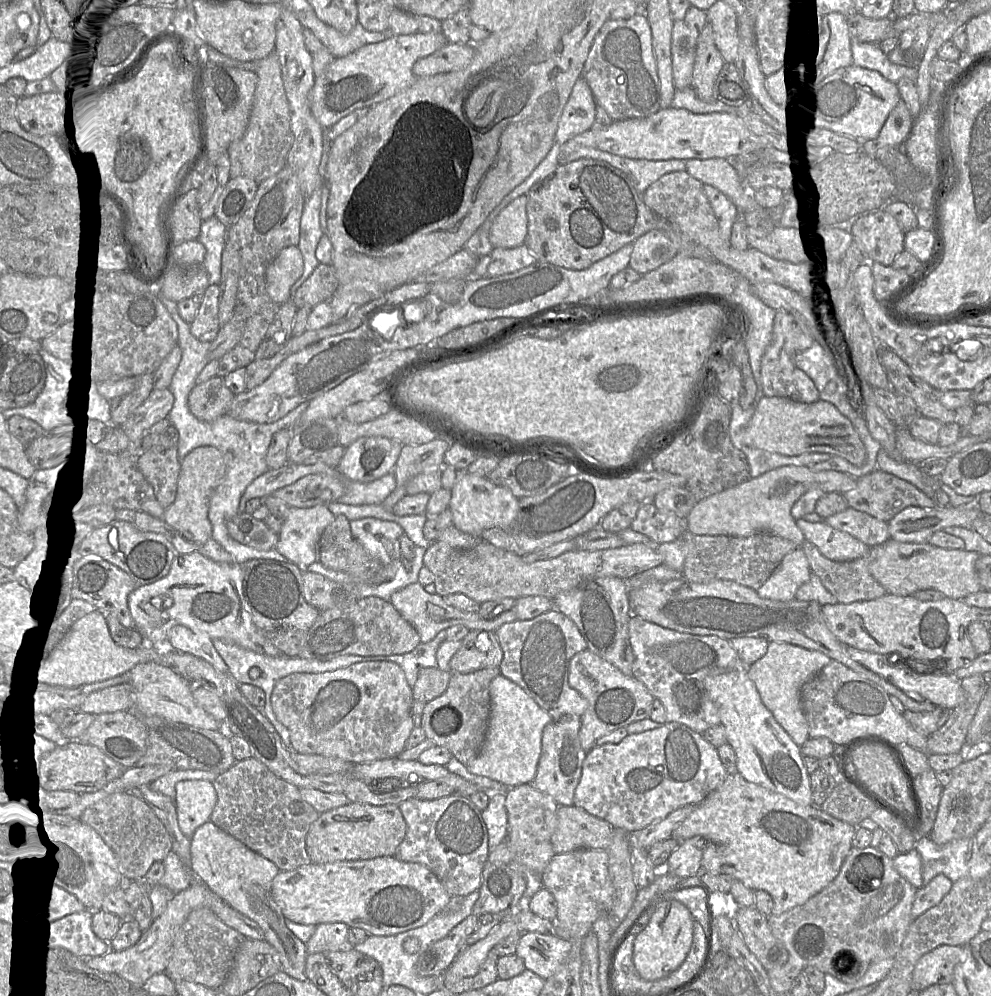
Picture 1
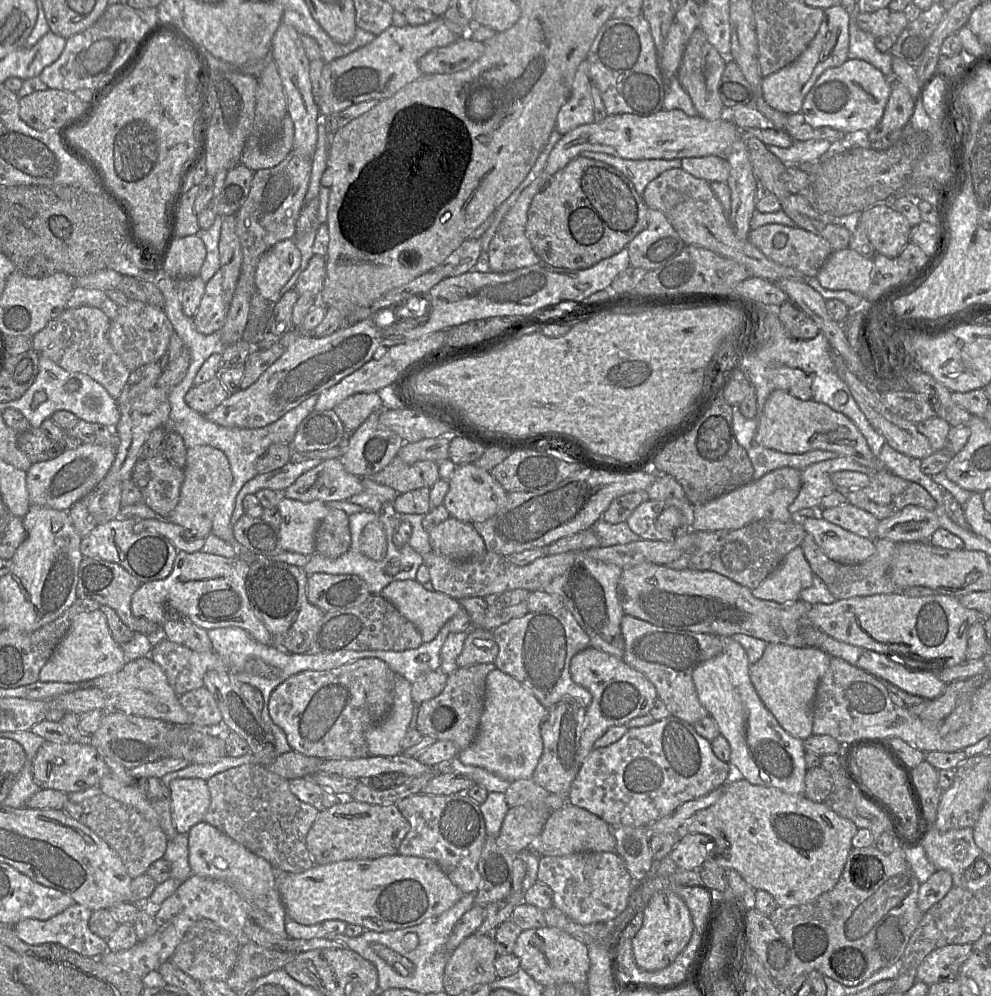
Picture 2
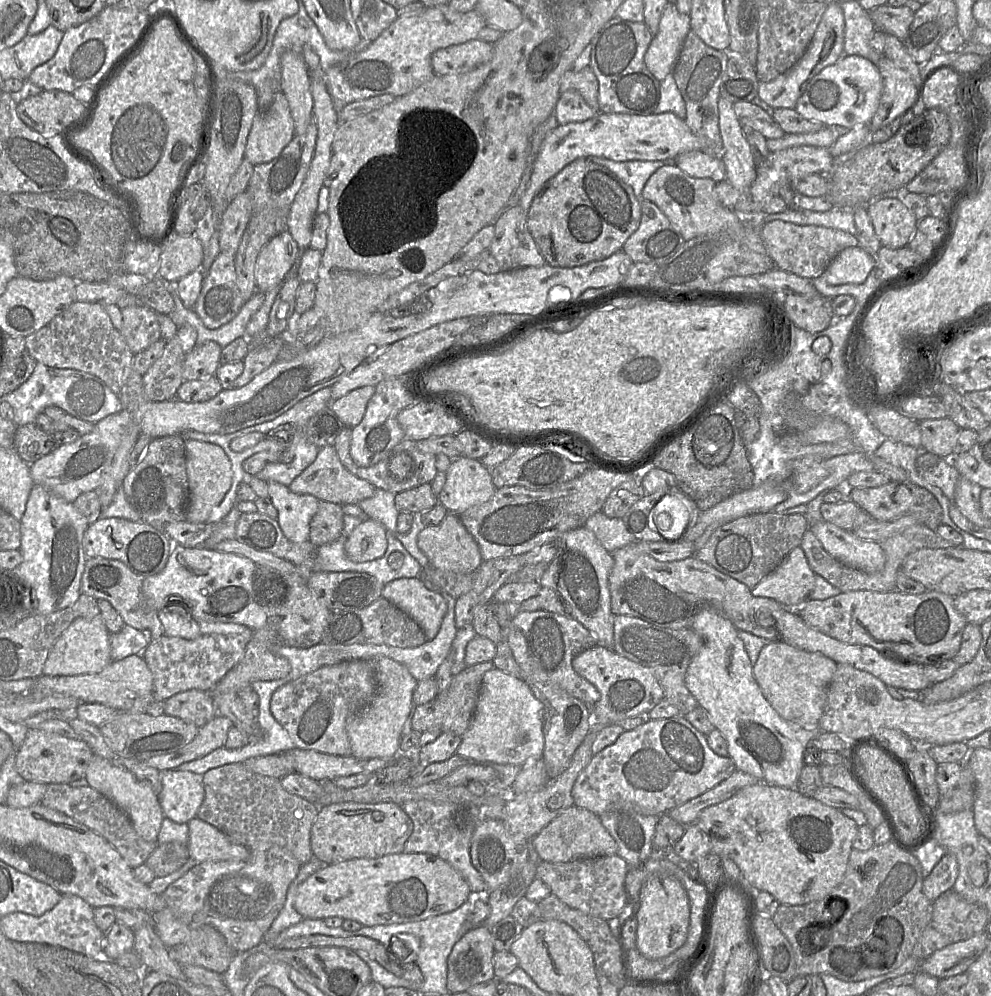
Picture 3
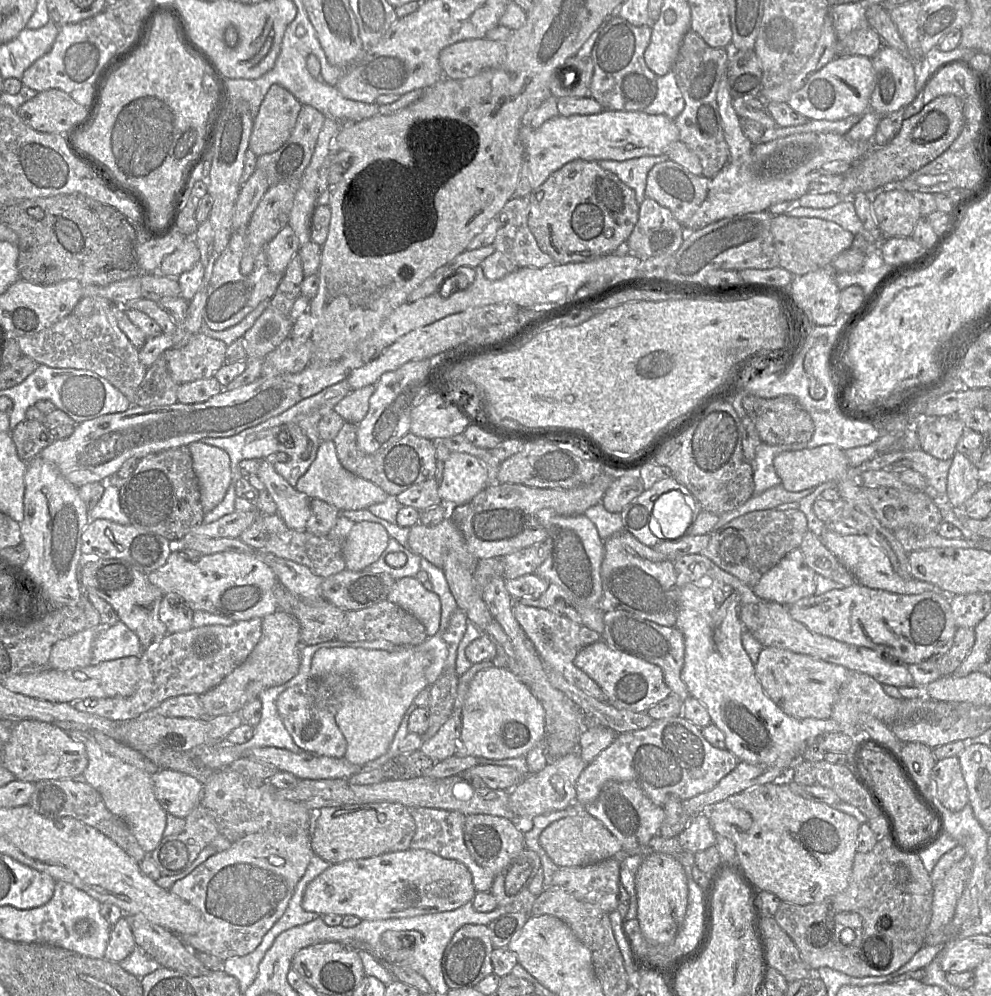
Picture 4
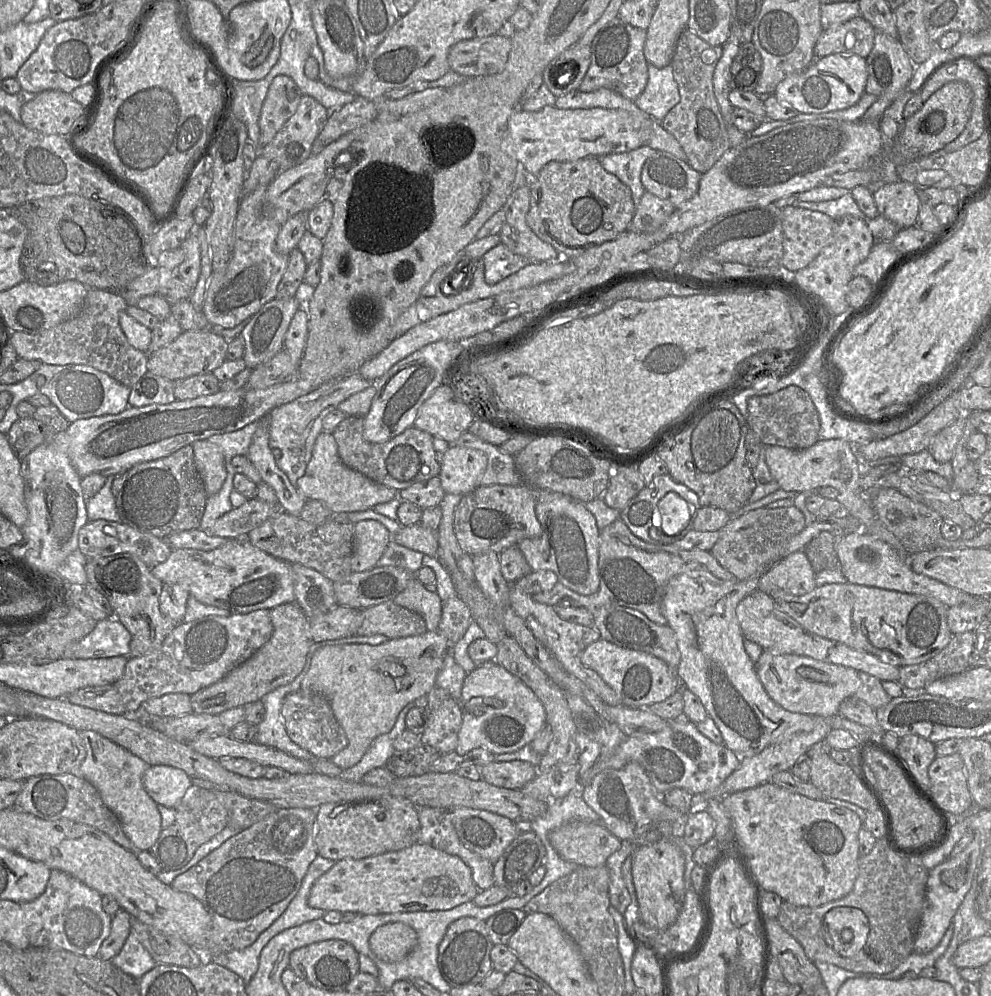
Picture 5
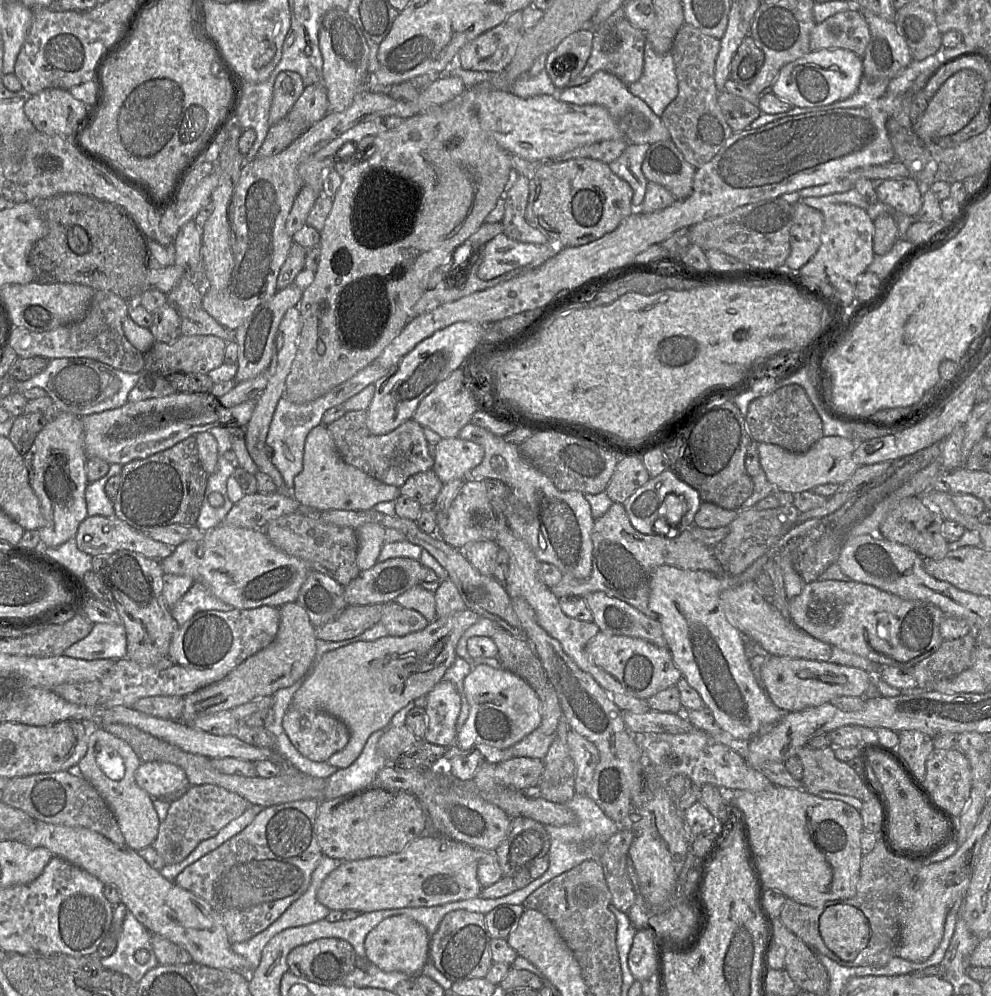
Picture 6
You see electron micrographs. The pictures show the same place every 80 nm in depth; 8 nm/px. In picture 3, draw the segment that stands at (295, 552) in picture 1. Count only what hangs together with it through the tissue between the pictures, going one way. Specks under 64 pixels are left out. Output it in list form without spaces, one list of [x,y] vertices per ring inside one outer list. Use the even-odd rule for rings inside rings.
[[[275,481],[266,482],[269,498],[278,510],[277,521],[285,537],[296,543],[309,540],[310,522],[319,507],[318,498],[293,493],[288,486]]]

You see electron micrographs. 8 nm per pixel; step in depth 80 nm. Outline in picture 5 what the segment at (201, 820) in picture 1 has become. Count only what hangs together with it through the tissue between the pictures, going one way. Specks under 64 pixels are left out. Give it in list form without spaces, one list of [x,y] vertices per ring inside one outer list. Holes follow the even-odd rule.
[[[166,765],[148,766],[142,781],[145,790],[154,802],[173,809],[193,788],[186,772]]]

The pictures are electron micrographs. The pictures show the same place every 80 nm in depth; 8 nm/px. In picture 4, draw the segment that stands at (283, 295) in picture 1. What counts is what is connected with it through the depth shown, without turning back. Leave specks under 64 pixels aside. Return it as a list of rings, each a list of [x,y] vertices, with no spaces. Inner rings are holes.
[[[286,225],[267,243],[264,249],[269,269],[276,274],[283,274],[299,249],[298,237],[293,229]]]

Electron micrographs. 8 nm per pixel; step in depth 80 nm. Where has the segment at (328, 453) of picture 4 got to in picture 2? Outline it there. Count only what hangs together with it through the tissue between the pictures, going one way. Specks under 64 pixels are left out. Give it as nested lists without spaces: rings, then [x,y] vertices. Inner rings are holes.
[[[340,458],[321,461],[280,494],[303,503],[348,500],[363,490],[362,479],[349,473]]]

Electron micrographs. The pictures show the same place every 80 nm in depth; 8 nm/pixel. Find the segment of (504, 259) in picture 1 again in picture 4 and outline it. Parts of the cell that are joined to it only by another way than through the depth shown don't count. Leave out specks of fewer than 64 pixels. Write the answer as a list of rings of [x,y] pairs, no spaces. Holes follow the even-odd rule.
[[[529,197],[511,198],[497,215],[499,227],[494,247],[509,258],[517,268],[544,268],[554,263],[544,253],[529,229]]]

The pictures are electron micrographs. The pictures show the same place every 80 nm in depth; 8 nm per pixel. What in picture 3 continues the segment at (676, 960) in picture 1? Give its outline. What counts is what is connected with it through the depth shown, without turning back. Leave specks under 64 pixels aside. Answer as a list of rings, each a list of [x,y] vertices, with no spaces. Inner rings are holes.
[[[650,876],[641,888],[636,918],[636,948],[642,956],[657,960],[679,949],[687,939],[690,921],[689,898],[681,882],[674,877]]]

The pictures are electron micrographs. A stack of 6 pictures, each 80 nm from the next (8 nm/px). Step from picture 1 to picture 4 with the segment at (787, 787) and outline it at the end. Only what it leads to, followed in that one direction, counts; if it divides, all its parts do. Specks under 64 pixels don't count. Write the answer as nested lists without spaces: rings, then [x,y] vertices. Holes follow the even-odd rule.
[[[692,583],[686,584],[680,593],[679,598],[679,611],[675,627],[681,631],[684,637],[685,644],[685,656],[684,664],[680,673],[681,680],[685,683],[687,690],[691,696],[700,701],[706,708],[712,723],[724,734],[726,749],[737,757],[739,761],[745,761],[750,764],[767,764],[775,765],[786,772],[789,775],[789,771],[793,767],[796,761],[802,760],[801,753],[804,751],[809,741],[814,740],[817,736],[830,733],[830,732],[842,732],[842,726],[835,720],[828,719],[816,719],[816,718],[795,718],[785,714],[764,692],[760,682],[758,681],[754,665],[747,655],[742,645],[741,634],[744,631],[744,626],[739,619],[740,609],[740,596],[739,594],[728,585],[716,586],[714,589],[708,587],[696,587]]]

